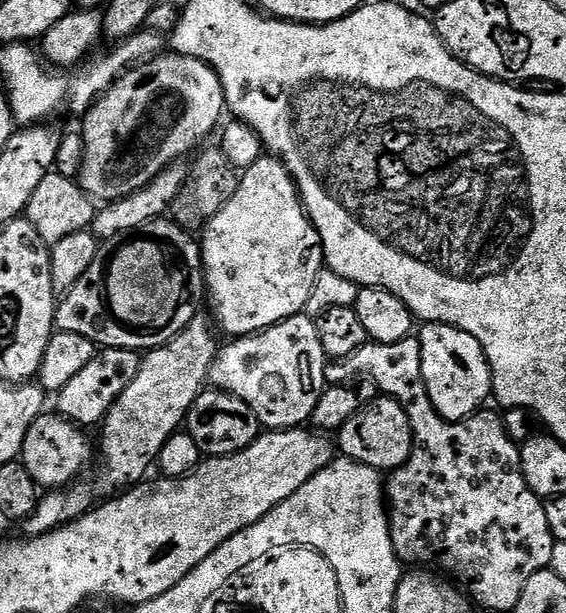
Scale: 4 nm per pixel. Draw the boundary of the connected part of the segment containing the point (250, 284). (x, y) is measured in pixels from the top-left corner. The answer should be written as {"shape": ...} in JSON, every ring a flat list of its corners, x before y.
{"shape":[[262,157,253,162,250,167,244,168,241,180,232,188,231,194,226,198,218,212,204,224,203,230,200,232,199,238,199,267,203,272,205,270,205,291,209,294,209,307,213,310,212,322,217,322,216,330,223,334,229,335,225,337,240,337,243,335,253,335,257,331,266,331,271,325,283,322,284,319,289,319,292,315,302,314,306,307,310,304,313,294,313,285,315,282,315,270,313,271,313,251,318,250,319,240,317,230,310,223,308,215,305,214,305,208,301,202,300,194,289,177,289,172,285,170,285,164,273,157]]}

